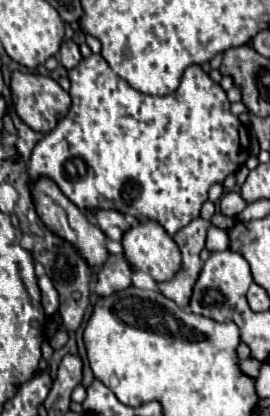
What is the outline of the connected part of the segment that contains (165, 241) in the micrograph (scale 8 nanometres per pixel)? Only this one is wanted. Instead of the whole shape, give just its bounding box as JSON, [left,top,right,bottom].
[122,220,180,282]

